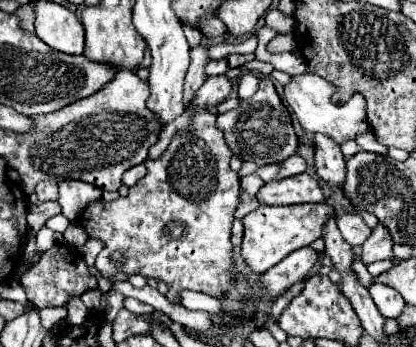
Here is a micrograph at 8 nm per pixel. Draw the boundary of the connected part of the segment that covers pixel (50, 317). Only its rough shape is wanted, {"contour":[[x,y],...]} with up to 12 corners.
{"contour":[[63,308],[39,310],[41,322],[47,330],[65,318]]}

